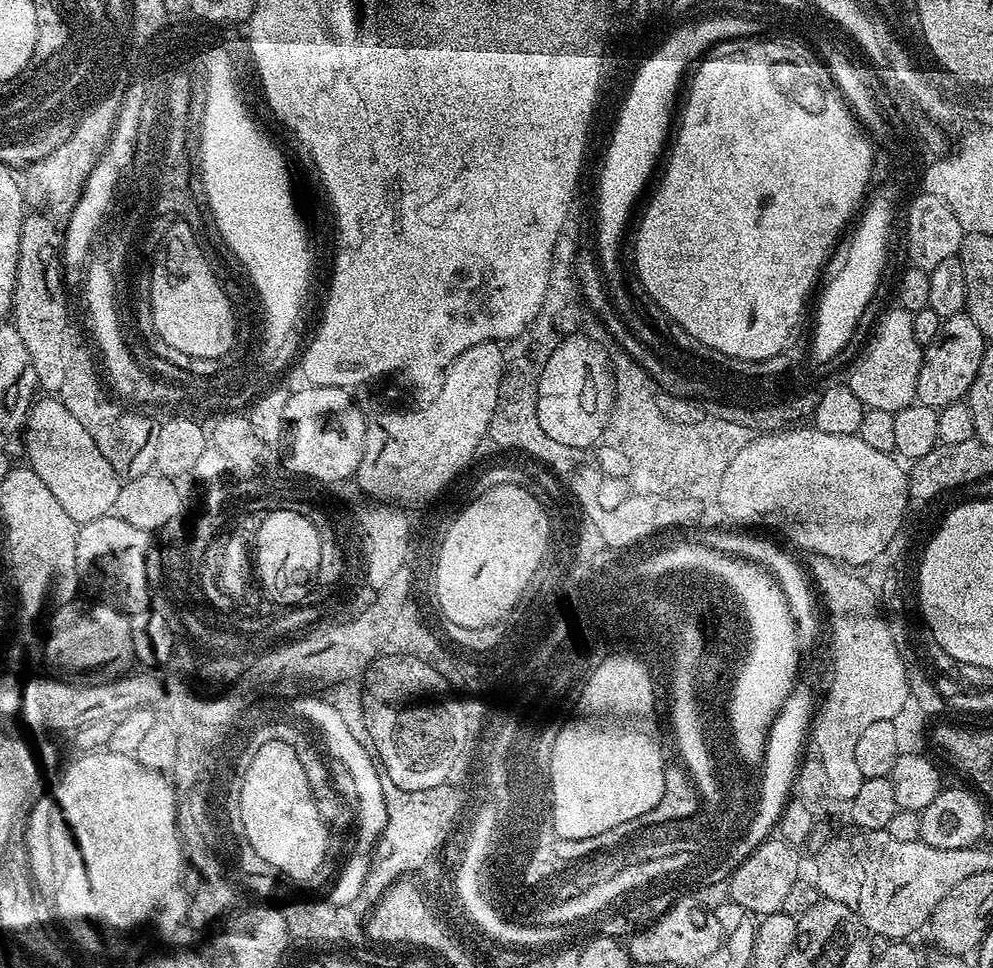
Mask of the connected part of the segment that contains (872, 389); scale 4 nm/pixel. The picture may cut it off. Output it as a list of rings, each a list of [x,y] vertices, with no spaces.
[[[893,306],[880,316],[868,345],[860,352],[860,357],[848,368],[846,383],[848,388],[864,404],[865,409],[897,412],[914,403],[918,370],[922,366],[924,348],[916,341],[916,328],[912,325],[913,313],[905,308]]]

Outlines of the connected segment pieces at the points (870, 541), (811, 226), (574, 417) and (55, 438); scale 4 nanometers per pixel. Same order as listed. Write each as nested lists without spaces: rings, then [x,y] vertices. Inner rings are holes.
[[[788,426],[782,435],[775,439],[757,440],[752,444],[752,448],[743,449],[739,452],[740,456],[735,457],[736,465],[729,469],[728,476],[724,477],[724,482],[720,490],[723,497],[724,509],[731,513],[742,526],[749,524],[765,524],[768,528],[777,528],[780,532],[785,532],[794,543],[804,552],[810,552],[817,548],[822,552],[828,552],[828,555],[841,556],[847,560],[868,560],[883,548],[888,542],[888,538],[895,532],[896,526],[900,521],[900,514],[903,512],[904,503],[910,498],[908,495],[908,472],[905,465],[893,453],[874,450],[871,446],[866,446],[862,438],[857,434],[847,436],[846,434],[826,434],[815,428],[798,428],[802,426]]]
[[[753,39],[737,47],[734,54],[726,54],[726,58],[708,64],[699,61],[695,69],[697,72],[692,76],[692,85],[688,88],[684,113],[680,116],[680,129],[677,132],[675,129],[667,153],[664,177],[656,193],[649,198],[644,217],[640,220],[640,229],[636,232],[636,272],[649,298],[669,316],[673,325],[730,359],[766,360],[789,346],[796,332],[796,323],[809,303],[804,292],[808,292],[808,284],[812,284],[812,276],[816,276],[816,268],[820,268],[820,260],[824,260],[824,252],[828,252],[828,244],[832,244],[836,228],[840,228],[840,224],[844,224],[844,216],[852,212],[852,204],[856,204],[856,196],[860,196],[860,188],[864,188],[864,176],[871,176],[873,161],[873,141],[858,123],[827,67],[804,48],[764,39]]]
[[[563,337],[560,345],[549,351],[538,382],[538,423],[542,430],[567,448],[591,449],[606,430],[614,405],[604,352],[588,340]]]
[[[43,398],[37,399],[33,403],[32,409],[28,411],[28,422],[24,429],[24,452],[28,460],[26,460],[27,467],[34,470],[34,474],[38,474],[38,478],[42,478],[42,482],[46,482],[46,487],[54,493],[54,498],[58,498],[58,503],[66,509],[66,514],[70,514],[70,518],[74,518],[77,526],[85,524],[86,522],[94,522],[94,518],[102,518],[109,515],[115,509],[118,502],[118,490],[122,483],[122,477],[114,470],[114,466],[110,466],[110,462],[106,462],[106,458],[102,458],[102,450],[98,450],[96,445],[96,438],[87,432],[85,426],[78,422],[78,419],[70,414],[70,410],[59,400],[59,398]]]

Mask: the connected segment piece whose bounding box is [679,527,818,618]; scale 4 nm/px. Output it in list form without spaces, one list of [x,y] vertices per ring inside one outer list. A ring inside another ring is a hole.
[[[689,527],[679,534],[681,534],[681,540],[690,545],[687,547],[691,549],[740,558],[759,565],[767,570],[774,577],[775,581],[779,583],[791,613],[797,614],[800,618],[804,613],[811,615],[811,610],[818,605],[818,600],[803,567],[797,561],[795,563],[774,543],[758,536],[742,534],[742,532],[730,528],[702,529]]]

